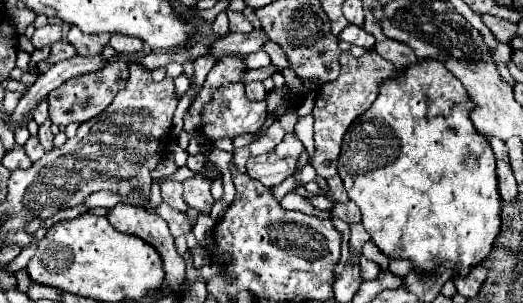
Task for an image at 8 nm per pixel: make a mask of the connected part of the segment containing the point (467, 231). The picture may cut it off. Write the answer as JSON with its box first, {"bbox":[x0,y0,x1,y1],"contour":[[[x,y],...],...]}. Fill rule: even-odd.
{"bbox":[339,58,503,276],"contour":[[[425,58],[425,62],[417,60],[417,66],[409,66],[409,70],[405,70],[405,74],[397,74],[395,78],[385,80],[381,84],[377,100],[371,104],[369,110],[365,110],[365,114],[361,114],[361,118],[357,118],[353,122],[353,126],[347,130],[343,144],[341,144],[339,176],[345,184],[349,198],[361,208],[361,214],[363,214],[361,222],[363,222],[365,230],[371,234],[371,240],[389,258],[407,258],[415,264],[415,270],[421,270],[421,272],[429,272],[429,270],[437,268],[439,264],[443,264],[447,268],[455,268],[457,276],[465,276],[465,274],[469,274],[469,270],[473,266],[477,266],[489,254],[489,250],[495,242],[495,236],[499,234],[503,202],[501,202],[501,196],[497,190],[495,158],[493,158],[493,150],[491,150],[489,142],[481,134],[477,134],[477,130],[469,118],[469,110],[473,110],[473,102],[469,102],[469,98],[465,98],[465,88],[461,86],[461,82],[457,82],[457,78],[453,78],[453,74],[449,74],[449,70],[445,66],[441,66],[441,62],[429,62],[427,58]]]}

